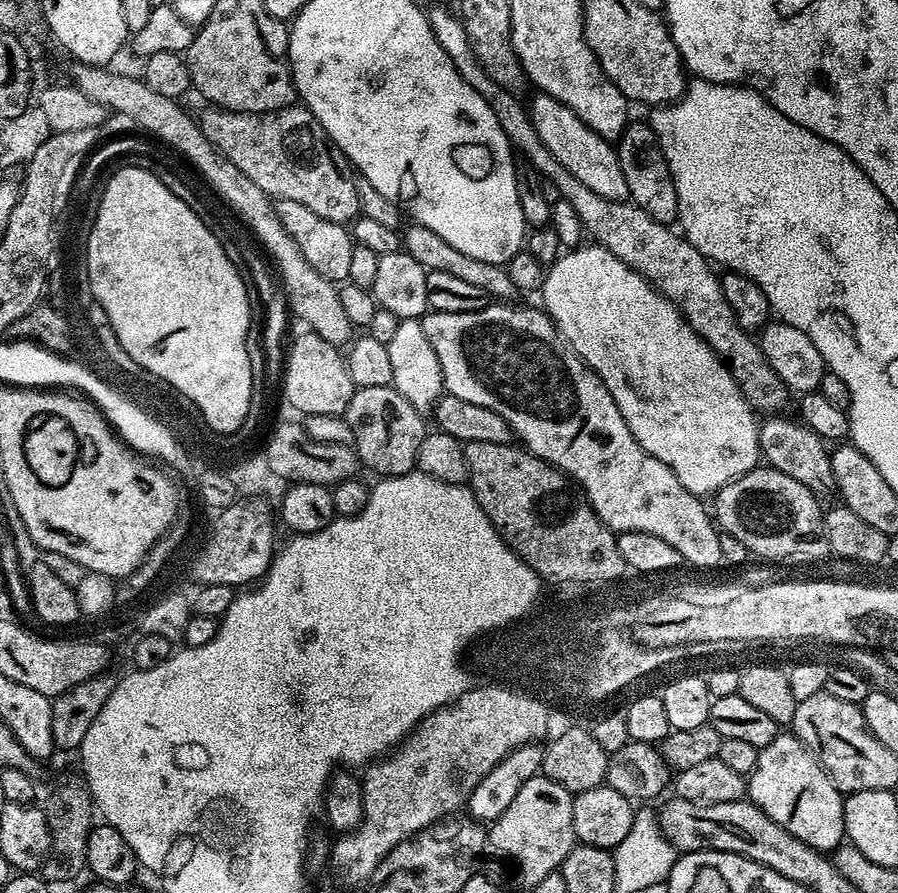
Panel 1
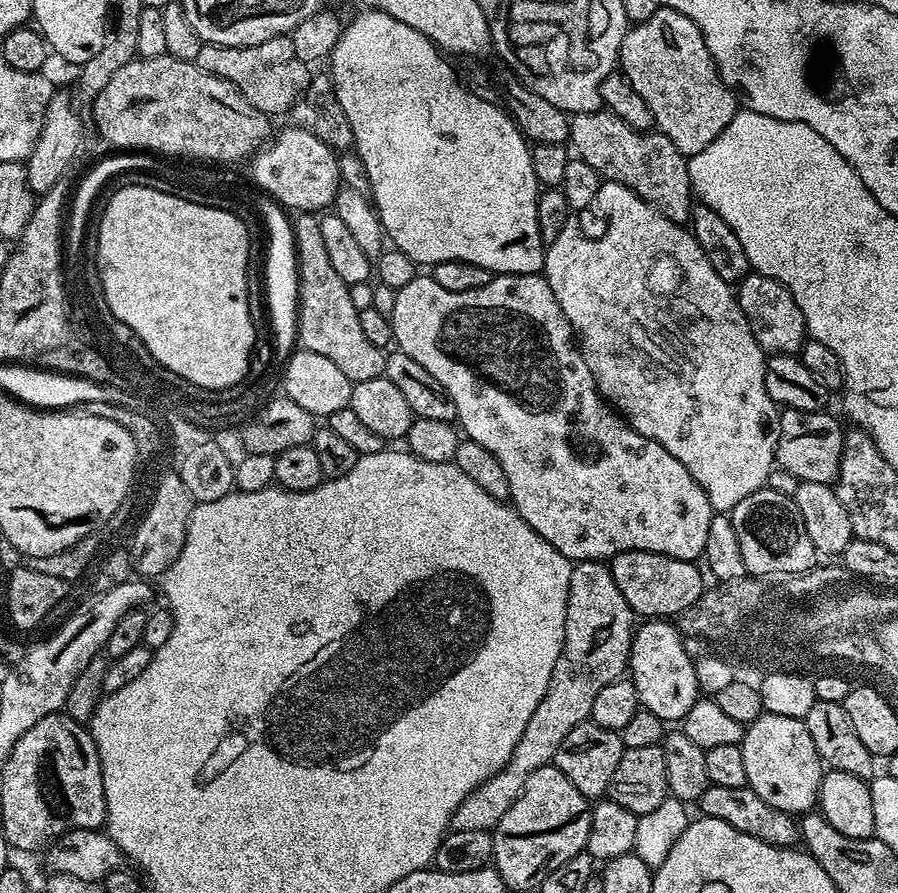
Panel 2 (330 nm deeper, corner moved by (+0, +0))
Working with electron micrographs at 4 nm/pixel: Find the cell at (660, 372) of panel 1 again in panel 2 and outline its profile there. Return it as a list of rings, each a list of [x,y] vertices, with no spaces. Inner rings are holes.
[[[604,180],[601,183],[595,207],[601,208],[608,215],[608,229],[601,236],[584,236],[583,230],[576,222],[569,222],[562,230],[562,234],[558,234],[558,238],[554,238],[554,242],[547,245],[542,275],[547,280],[550,290],[554,290],[554,298],[558,298],[558,306],[562,306],[562,314],[566,314],[570,322],[580,353],[584,355],[586,366],[595,378],[601,396],[613,409],[622,413],[633,430],[658,442],[667,452],[674,454],[674,458],[678,458],[678,462],[682,462],[686,470],[690,470],[694,482],[702,486],[713,513],[731,513],[732,508],[738,506],[738,502],[742,502],[742,498],[750,498],[750,494],[754,494],[769,483],[768,475],[771,474],[772,468],[774,469],[780,422],[778,405],[770,398],[770,394],[766,394],[764,385],[766,354],[760,349],[750,330],[750,322],[740,309],[733,285],[722,282],[722,278],[714,274],[710,258],[702,254],[702,246],[698,246],[695,236],[685,225],[670,222],[670,218],[666,218],[655,206],[647,204],[637,192],[613,180]]]

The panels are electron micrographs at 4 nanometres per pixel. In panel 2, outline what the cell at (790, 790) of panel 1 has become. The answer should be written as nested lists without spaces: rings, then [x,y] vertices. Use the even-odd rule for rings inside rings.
[[[765,712],[753,724],[747,725],[744,738],[739,743],[742,758],[746,762],[747,787],[762,798],[762,802],[770,802],[783,812],[807,814],[817,807],[820,799],[820,783],[824,781],[825,765],[820,759],[818,750],[814,750],[814,738],[810,738],[810,730],[806,730],[803,719],[786,718],[782,714]]]

